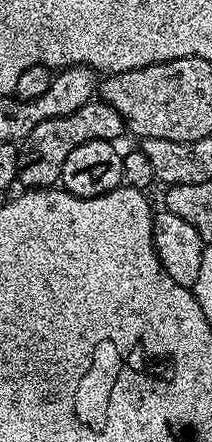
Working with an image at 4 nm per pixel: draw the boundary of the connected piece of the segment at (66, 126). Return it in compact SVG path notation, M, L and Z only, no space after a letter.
M96 98L90 100L81 110L73 110L73 114L61 118L49 118L41 122L18 145L19 149L19 179L18 183L24 189L49 188L59 184L61 166L65 166L65 158L73 154L77 146L90 140L118 141L119 135L124 135L125 125L121 114L113 110L113 106L104 104Z

